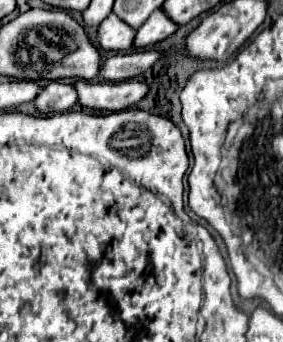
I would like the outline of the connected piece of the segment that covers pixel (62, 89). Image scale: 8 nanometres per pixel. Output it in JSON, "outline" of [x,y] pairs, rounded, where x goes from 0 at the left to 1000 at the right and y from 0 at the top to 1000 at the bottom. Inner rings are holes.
{"outline":[[[180,240],[145,263],[145,275],[124,292],[124,310],[138,327],[173,333],[173,327],[237,327],[258,322],[279,298],[272,263],[258,246],[223,246],[223,240]]]}

